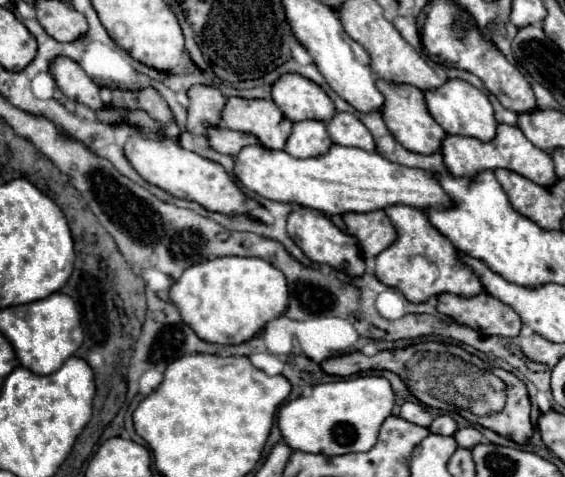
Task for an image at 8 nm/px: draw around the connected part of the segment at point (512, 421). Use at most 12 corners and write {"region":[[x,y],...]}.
{"region":[[499,368],[505,408],[491,416],[463,416],[523,444],[533,434],[527,388]]}

